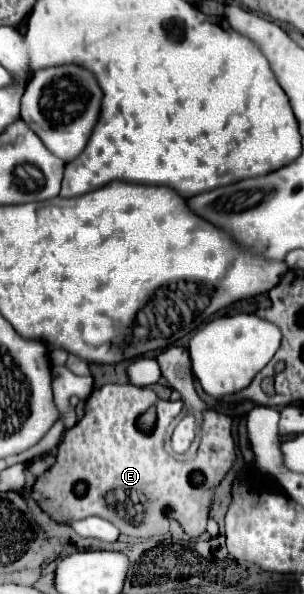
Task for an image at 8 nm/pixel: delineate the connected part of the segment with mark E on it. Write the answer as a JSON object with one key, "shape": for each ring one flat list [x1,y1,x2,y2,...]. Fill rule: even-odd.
{"shape":[[132,384,96,388,86,402,82,420,66,430,56,454,56,464,38,476,32,486,32,490,42,496,38,502,42,512,48,514,56,524,64,526,68,520,100,516,110,520,124,536,148,538,168,532,164,510,170,508,172,518,188,536,204,534,210,508,210,490,224,478,236,460,234,440,230,434,232,420,216,410,204,412,202,440,196,458,178,462,164,450,164,428,178,416,180,408,182,402,158,400,150,388,138,388],[152,404,158,406,156,424,152,432,142,432,138,428,138,418],[196,470,206,476,204,488,194,488,190,482,190,474],[220,474,222,478,218,478],[78,482,88,484,84,496,74,494,74,486]]}

